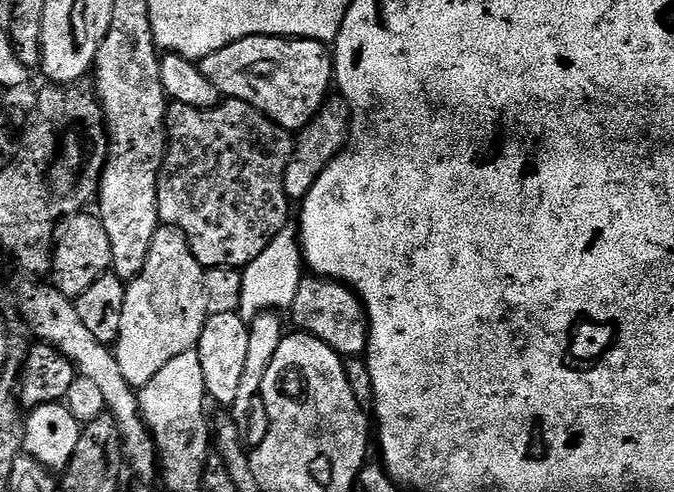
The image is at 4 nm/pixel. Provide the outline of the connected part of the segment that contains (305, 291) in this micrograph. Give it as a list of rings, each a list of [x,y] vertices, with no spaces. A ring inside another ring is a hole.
[[[315,274],[305,275],[298,286],[298,294],[294,294],[290,315],[299,331],[326,342],[326,346],[333,348],[341,358],[360,358],[367,353],[368,321],[359,296],[347,284],[325,280]]]

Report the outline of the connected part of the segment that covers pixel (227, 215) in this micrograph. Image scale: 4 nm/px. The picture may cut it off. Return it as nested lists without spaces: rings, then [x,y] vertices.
[[[225,99],[216,105],[215,108],[195,108],[194,106],[182,106],[181,104],[169,103],[166,108],[166,151],[164,153],[164,171],[160,174],[160,185],[158,186],[158,210],[161,221],[169,228],[180,228],[182,234],[188,240],[192,248],[194,258],[205,268],[209,269],[237,269],[243,270],[248,267],[270,242],[280,232],[289,227],[288,224],[288,195],[290,189],[284,175],[288,169],[288,163],[294,151],[294,140],[289,129],[280,127],[270,117],[258,111],[256,108],[249,108],[247,104],[241,104],[239,100]]]

